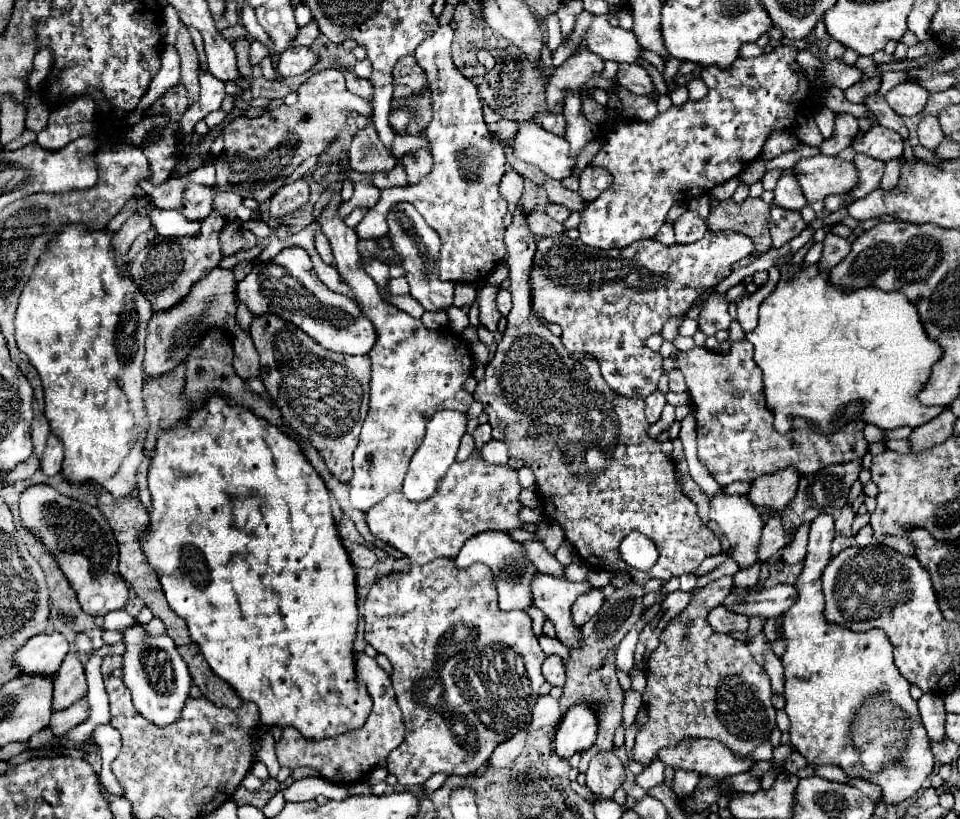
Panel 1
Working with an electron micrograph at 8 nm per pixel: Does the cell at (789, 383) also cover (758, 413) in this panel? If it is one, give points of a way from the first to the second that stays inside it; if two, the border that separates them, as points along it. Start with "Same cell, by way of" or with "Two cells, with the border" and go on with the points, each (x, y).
Two cells, with the border (762, 372), (765, 403), (770, 410), (774, 411), (774, 426), (776, 427), (776, 430), (779, 432)

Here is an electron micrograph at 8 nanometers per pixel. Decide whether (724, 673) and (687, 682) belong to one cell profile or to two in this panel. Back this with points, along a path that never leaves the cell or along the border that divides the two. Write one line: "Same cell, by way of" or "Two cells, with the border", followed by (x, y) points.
Same cell, by way of (719, 666), (713, 676), (704, 670)

